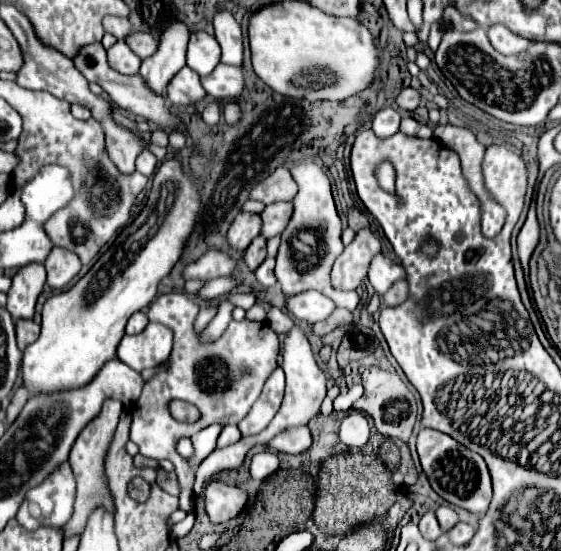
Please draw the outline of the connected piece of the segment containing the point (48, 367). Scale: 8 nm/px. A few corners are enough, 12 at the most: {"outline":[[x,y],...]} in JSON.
{"outline":[[177,159],[23,351],[31,397],[81,389],[199,213]]}

